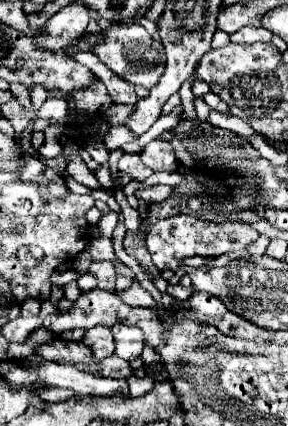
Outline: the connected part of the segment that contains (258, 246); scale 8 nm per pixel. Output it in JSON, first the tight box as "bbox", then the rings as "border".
{"bbox":[246,235,270,256],"border":[[[260,235],[259,239],[249,246],[246,247],[246,250],[249,252],[250,255],[253,256],[261,256],[265,254],[266,248],[270,243],[270,239]]]}

